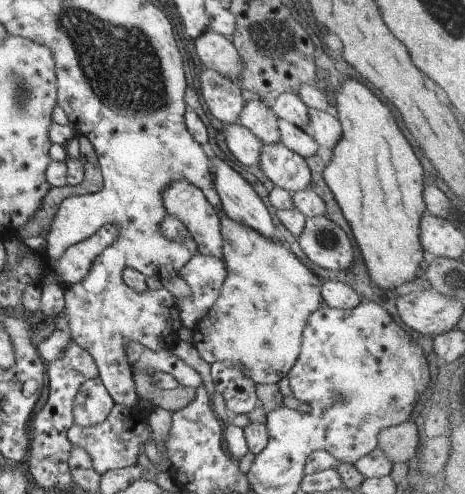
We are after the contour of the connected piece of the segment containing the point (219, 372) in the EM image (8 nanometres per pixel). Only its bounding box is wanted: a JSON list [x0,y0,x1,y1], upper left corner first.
[210,361,259,415]

